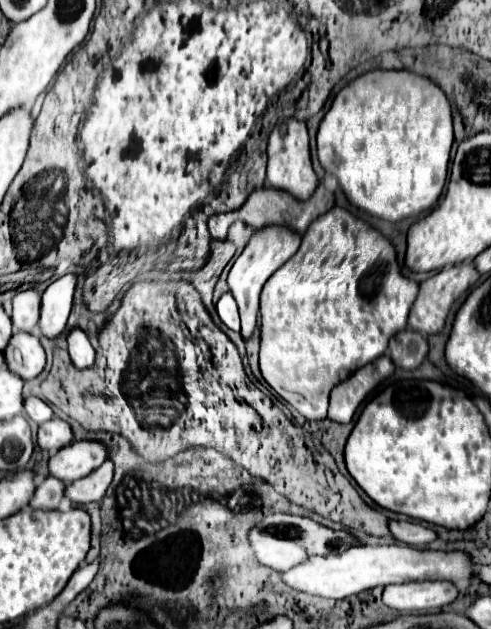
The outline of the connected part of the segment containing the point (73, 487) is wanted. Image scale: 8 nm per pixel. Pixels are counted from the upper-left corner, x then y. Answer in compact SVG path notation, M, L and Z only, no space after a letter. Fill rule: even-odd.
M104 461L96 471L92 471L90 475L66 485L66 497L76 503L76 505L86 505L86 503L94 503L100 501L112 481L112 473L114 473L114 465L110 461Z

